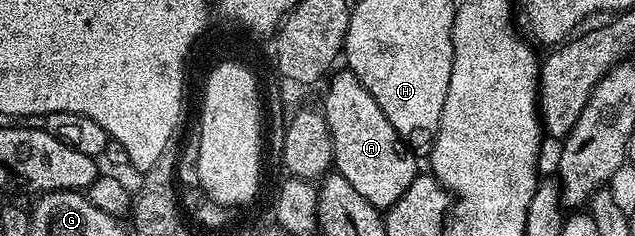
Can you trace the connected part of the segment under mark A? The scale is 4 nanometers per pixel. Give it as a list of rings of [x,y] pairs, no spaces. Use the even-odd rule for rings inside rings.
[[[348,70],[334,71],[328,77],[329,93],[325,96],[323,115],[333,147],[333,168],[355,191],[363,194],[371,206],[387,210],[403,196],[403,190],[419,175],[418,157],[399,138],[395,126],[387,122],[387,114],[379,110],[379,102],[367,94],[367,90]]]

